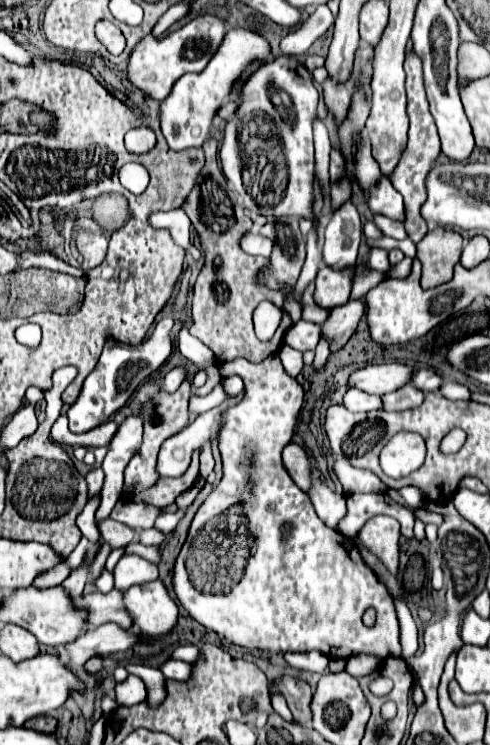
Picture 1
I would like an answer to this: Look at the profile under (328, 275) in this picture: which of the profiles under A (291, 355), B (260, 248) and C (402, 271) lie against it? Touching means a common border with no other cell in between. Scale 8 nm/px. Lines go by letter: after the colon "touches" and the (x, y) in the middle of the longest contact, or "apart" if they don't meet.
A: apart
B: apart
C: apart

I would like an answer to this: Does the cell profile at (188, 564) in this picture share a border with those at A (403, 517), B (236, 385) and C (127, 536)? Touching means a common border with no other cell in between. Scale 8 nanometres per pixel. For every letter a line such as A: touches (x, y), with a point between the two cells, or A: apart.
A: touches (342, 534)
B: touches (239, 377)
C: apart

